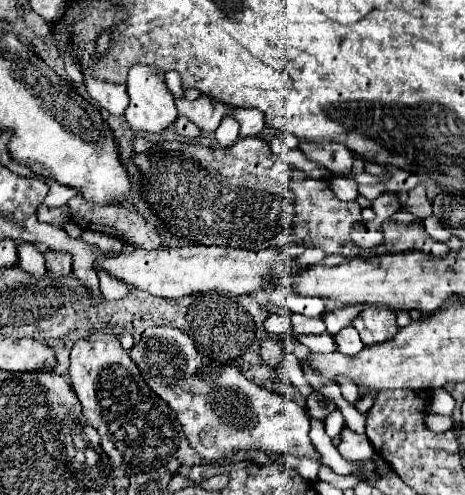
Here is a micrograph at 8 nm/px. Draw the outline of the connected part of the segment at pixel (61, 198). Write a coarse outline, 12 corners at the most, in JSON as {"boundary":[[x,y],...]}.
{"boundary":[[47,178],[45,206],[65,206],[77,194],[71,186]]}

